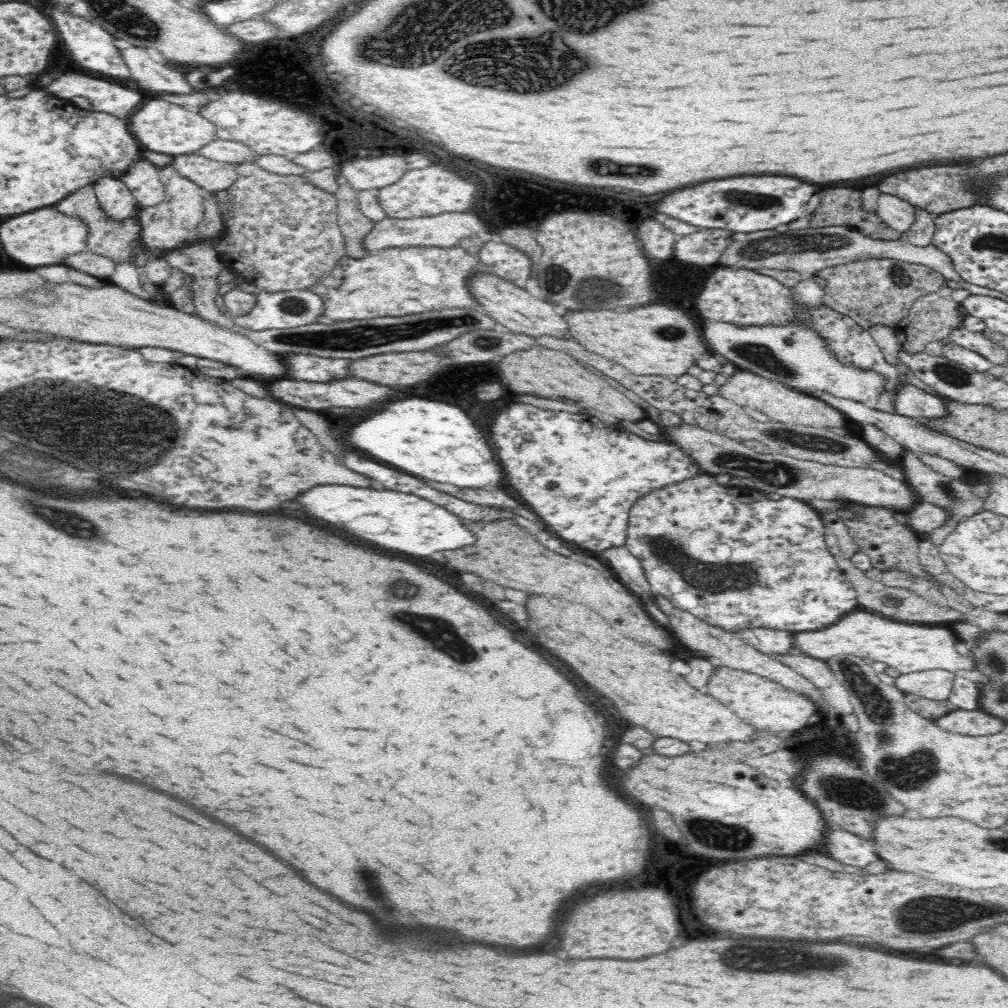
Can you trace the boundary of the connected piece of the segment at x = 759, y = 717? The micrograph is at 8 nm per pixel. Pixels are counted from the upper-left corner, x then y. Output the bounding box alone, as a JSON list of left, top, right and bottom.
[708,667,816,734]

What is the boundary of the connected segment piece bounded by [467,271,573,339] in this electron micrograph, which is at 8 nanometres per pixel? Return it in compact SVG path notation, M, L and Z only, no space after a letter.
M484 272L472 275L468 280L471 295L479 302L481 310L492 317L500 328L512 333L522 333L530 337L548 335L573 339L563 316L558 315L548 301L530 295L526 290L502 280L494 273Z

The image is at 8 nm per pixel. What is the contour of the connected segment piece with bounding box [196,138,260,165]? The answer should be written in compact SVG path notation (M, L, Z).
M216 138L202 148L202 152L196 152L196 154L202 154L202 156L214 161L238 165L255 163L260 156L240 142L216 140Z

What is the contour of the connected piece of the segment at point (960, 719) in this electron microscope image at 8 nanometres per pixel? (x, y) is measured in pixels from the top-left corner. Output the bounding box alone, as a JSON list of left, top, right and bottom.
[937,710,1002,736]

